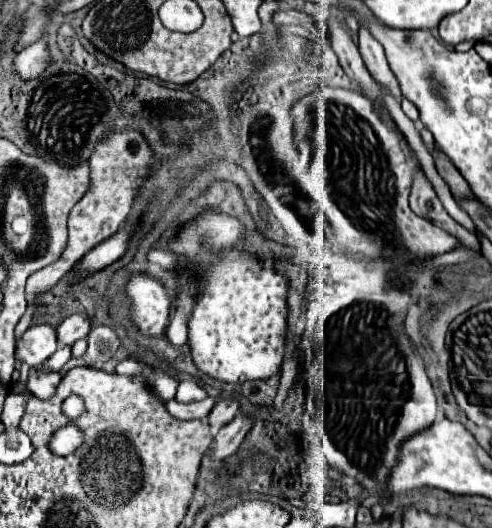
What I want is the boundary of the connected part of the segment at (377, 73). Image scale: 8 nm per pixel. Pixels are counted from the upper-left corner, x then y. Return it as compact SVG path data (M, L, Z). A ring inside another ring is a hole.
M359 29L359 51L361 51L361 57L365 61L365 67L369 69L371 77L381 83L383 87L387 87L387 91L397 99L401 101L401 89L399 89L399 83L395 81L395 75L391 73L389 65L387 65L387 59L385 59L385 53L383 53L383 47L367 33L367 29Z

